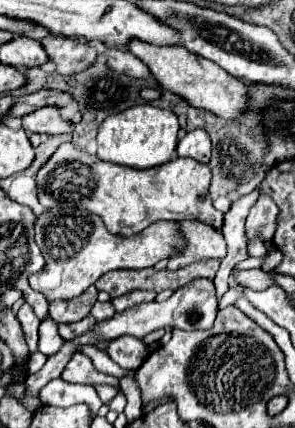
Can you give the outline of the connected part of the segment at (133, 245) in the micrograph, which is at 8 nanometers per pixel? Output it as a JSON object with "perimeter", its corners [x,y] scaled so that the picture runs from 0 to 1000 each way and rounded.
{"perimeter":[[[176,484],[122,507],[122,568],[156,605],[136,638],[95,647],[102,671],[156,699],[251,699],[285,685],[332,647],[380,629],[495,629],[542,605],[576,605],[590,586],[624,586],[631,563],[603,521],[536,516],[468,554],[400,554],[366,544],[346,512],[271,484]]]}

